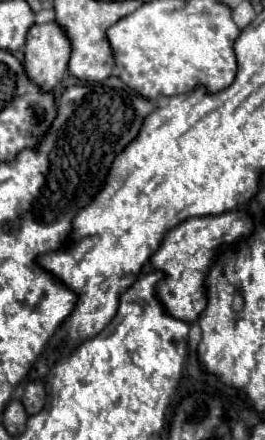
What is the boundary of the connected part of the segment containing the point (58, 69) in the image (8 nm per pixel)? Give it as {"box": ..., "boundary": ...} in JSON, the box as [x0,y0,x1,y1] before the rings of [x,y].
{"box":[24,21,70,91],"boundary":[[[54,21],[34,25],[26,37],[24,69],[26,75],[40,87],[52,91],[68,69],[70,41],[60,25]]]}

